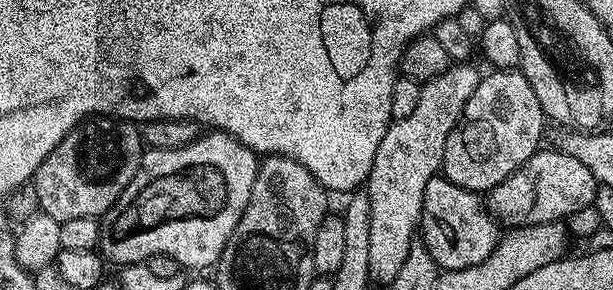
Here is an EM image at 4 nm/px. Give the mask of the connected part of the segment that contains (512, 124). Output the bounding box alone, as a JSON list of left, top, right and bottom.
[442,70,545,194]

